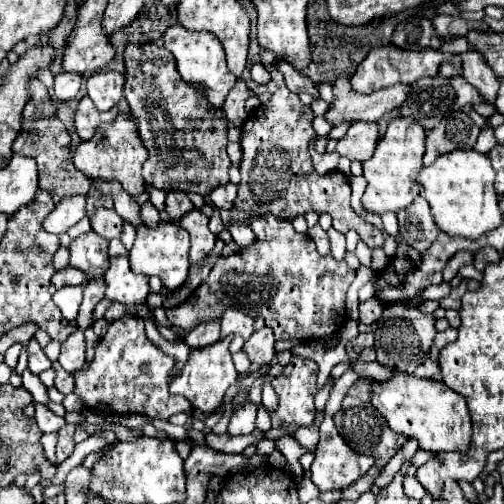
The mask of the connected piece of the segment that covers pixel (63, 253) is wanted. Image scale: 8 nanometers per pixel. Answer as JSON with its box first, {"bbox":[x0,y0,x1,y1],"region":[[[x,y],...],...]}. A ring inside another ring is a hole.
{"bbox":[52,247,70,269],"region":[[[60,247],[56,253],[54,253],[54,259],[52,259],[52,265],[54,265],[54,269],[64,269],[64,267],[68,267],[68,257],[70,257],[70,251],[68,251],[68,247]]]}

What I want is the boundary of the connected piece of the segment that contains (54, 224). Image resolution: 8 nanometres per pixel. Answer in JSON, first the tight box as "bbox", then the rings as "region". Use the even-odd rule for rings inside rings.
{"bbox":[44,195,86,235],"region":[[[72,195],[68,199],[62,199],[60,205],[48,215],[48,219],[44,219],[44,229],[54,235],[66,233],[84,215],[86,215],[86,195]]]}

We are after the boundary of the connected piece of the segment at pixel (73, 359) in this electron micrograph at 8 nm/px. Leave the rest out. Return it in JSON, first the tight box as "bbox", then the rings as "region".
{"bbox":[58,331,86,373],"region":[[[84,331],[72,333],[72,335],[62,343],[62,351],[60,351],[58,363],[60,363],[68,373],[78,371],[78,369],[86,363],[86,339],[84,339]]]}

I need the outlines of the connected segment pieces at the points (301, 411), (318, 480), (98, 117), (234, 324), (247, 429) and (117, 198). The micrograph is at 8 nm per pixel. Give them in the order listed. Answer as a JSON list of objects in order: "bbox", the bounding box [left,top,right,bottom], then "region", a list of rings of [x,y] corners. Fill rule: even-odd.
[{"bbox":[270,357,318,429],"region":[[[292,357],[284,371],[272,381],[278,395],[278,407],[270,411],[272,429],[282,425],[310,425],[314,421],[314,395],[316,395],[318,367],[312,359]]]},{"bbox":[310,419,374,491],"region":[[[332,419],[322,421],[316,459],[310,467],[310,481],[320,491],[344,489],[358,481],[374,465],[370,455],[352,451],[338,435]]]},{"bbox":[74,97,118,141],"region":[[[82,97],[82,101],[78,103],[78,109],[76,109],[76,117],[74,117],[80,139],[90,141],[96,135],[98,127],[102,123],[112,123],[116,119],[116,115],[118,115],[118,107],[112,107],[112,111],[100,113],[100,111],[96,111],[92,99]]]},{"bbox":[220,307,254,353],"region":[[[234,307],[224,311],[220,323],[222,323],[222,339],[228,337],[228,335],[234,335],[234,339],[230,343],[230,353],[240,351],[244,341],[248,339],[248,335],[252,335],[252,331],[254,331],[252,329],[254,319],[250,315],[246,315],[246,313],[234,309]]]},{"bbox":[228,405,258,435],"region":[[[246,405],[242,409],[236,409],[232,419],[230,419],[228,433],[230,435],[248,435],[248,433],[252,433],[256,429],[256,425],[254,425],[256,411],[258,411],[258,405]]]},{"bbox":[94,181,144,227],"region":[[[112,181],[112,183],[94,183],[94,189],[100,191],[102,195],[110,195],[114,199],[114,209],[122,219],[126,219],[134,227],[144,225],[142,215],[140,215],[140,205],[116,181]]]}]

